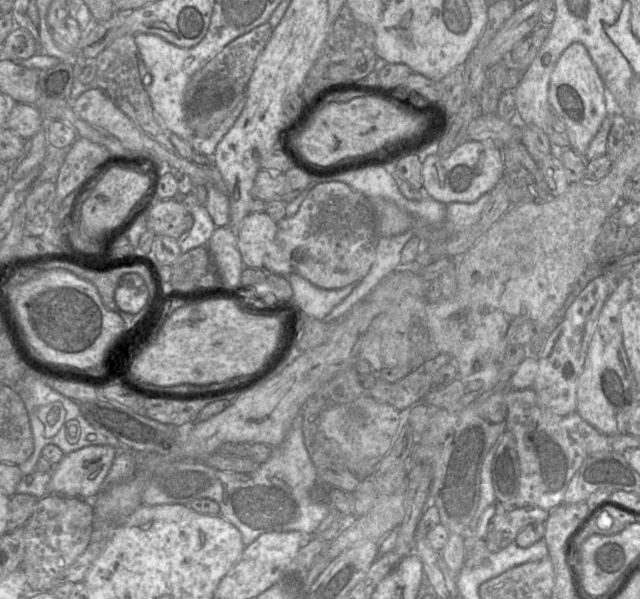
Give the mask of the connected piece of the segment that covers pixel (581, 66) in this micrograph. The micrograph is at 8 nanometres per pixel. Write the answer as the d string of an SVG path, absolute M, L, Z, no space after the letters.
M572 43L559 57L551 74L548 100L552 110L566 125L570 146L585 156L590 142L611 110L611 104L605 83L582 43Z

